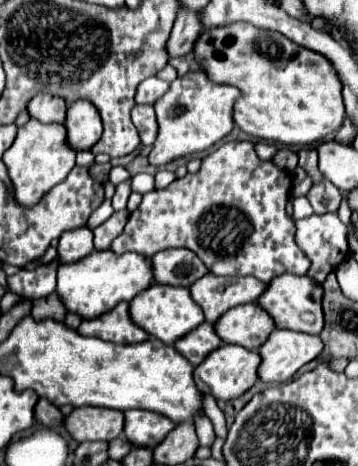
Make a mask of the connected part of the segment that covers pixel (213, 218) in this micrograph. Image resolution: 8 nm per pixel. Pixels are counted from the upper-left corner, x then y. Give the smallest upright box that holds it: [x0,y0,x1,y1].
[110,141,310,283]

